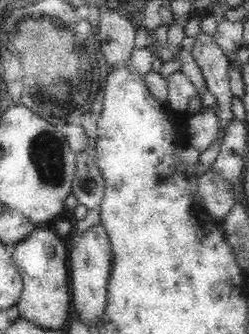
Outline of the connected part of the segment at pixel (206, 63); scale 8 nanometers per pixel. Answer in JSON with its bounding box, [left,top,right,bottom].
[191,31,233,127]

